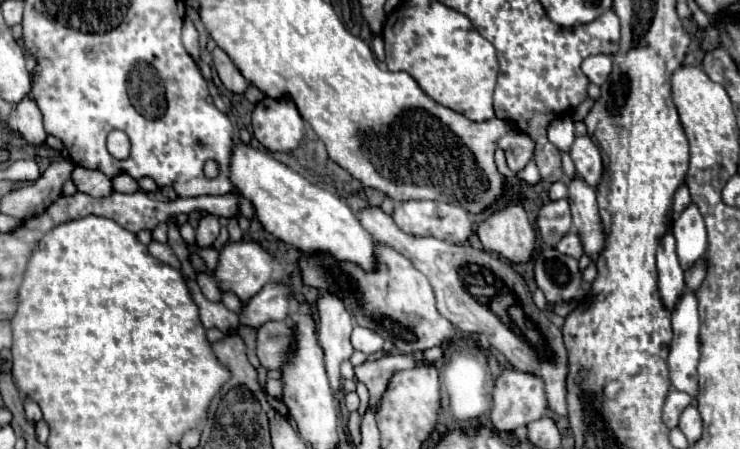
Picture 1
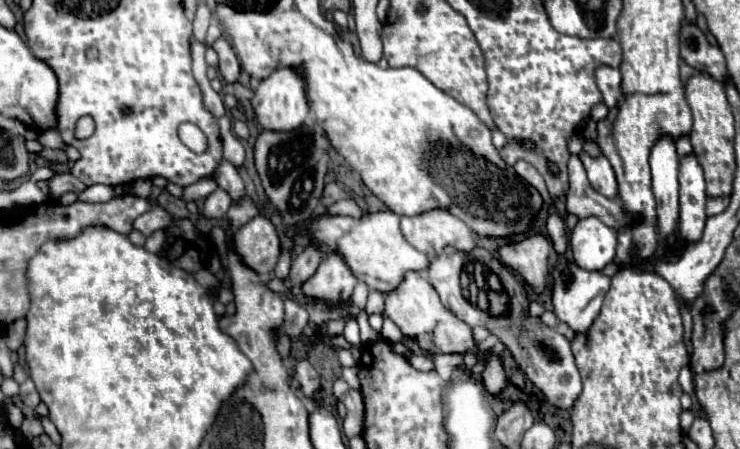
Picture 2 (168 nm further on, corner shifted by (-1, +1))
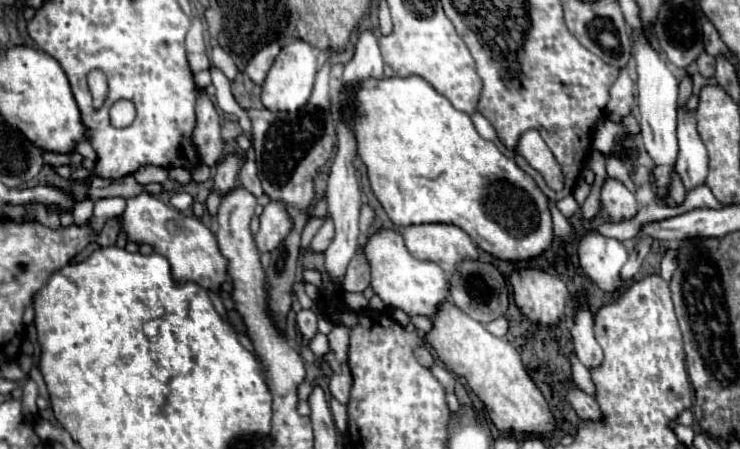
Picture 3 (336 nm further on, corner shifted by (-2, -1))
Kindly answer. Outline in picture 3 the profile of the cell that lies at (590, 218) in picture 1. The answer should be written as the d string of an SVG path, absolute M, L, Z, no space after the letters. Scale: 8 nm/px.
M589 230L579 240L579 264L581 270L603 290L613 292L621 286L619 272L627 262L627 250L623 242L607 238L597 230Z

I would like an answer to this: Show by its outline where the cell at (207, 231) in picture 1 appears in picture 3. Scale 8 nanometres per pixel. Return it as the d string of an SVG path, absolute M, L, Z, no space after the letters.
M229 156L225 158L219 166L217 166L217 174L215 174L215 192L219 196L229 194L231 190L235 190L235 178L237 178L237 156Z

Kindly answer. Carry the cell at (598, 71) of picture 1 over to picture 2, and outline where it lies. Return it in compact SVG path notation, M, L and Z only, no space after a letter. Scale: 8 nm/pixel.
M600 66L596 70L596 82L598 82L598 88L602 90L604 104L608 108L614 108L620 100L620 82L622 82L620 70L610 66Z

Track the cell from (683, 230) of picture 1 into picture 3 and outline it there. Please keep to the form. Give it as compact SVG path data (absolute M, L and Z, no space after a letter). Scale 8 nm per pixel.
M683 80L679 84L679 122L677 122L677 138L679 138L679 158L677 158L677 174L685 186L685 190L695 190L703 186L707 180L707 166L709 156L707 148L701 142L697 128L695 128L695 114L683 110L681 106L691 96L691 82Z

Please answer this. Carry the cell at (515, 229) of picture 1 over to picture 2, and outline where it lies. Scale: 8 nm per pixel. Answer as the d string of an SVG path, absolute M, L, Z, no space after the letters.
M528 236L522 242L506 244L498 250L504 266L516 270L536 294L544 294L550 288L548 278L548 254L550 242L546 236Z

